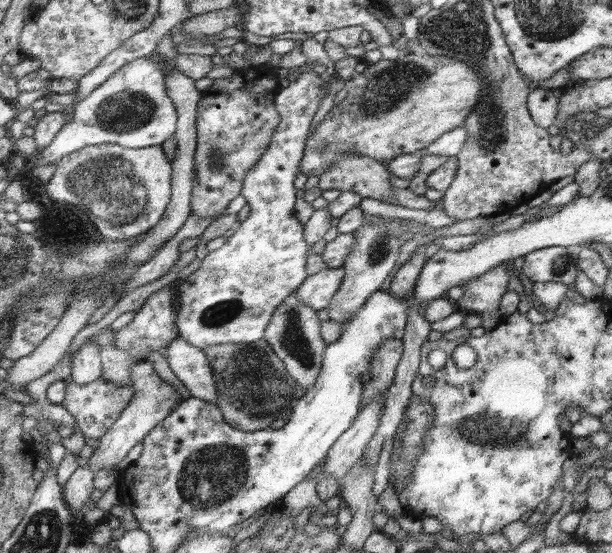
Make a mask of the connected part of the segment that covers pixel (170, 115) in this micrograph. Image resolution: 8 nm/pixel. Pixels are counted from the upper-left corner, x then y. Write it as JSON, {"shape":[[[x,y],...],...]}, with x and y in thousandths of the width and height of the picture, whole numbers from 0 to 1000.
{"shape":[[[245,103],[227,105],[190,128],[163,159],[134,179],[118,219],[105,224],[95,244],[72,271],[64,271],[57,302],[83,298],[93,288],[129,269],[167,260],[193,260],[209,269],[260,264],[286,244],[291,201],[273,170],[271,136]]]}

